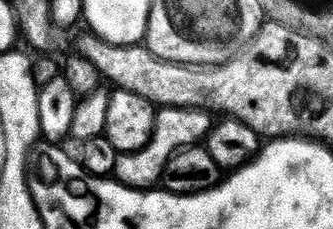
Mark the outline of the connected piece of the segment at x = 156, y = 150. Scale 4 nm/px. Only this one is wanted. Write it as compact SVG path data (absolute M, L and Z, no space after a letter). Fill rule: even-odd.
M188 107L161 108L152 133L152 141L148 141L148 145L144 145L144 149L139 151L127 155L119 154L113 178L136 191L157 188L168 169L168 161L172 161L172 157L176 157L181 151L199 146L209 135L211 126L212 115L209 111L195 111Z

